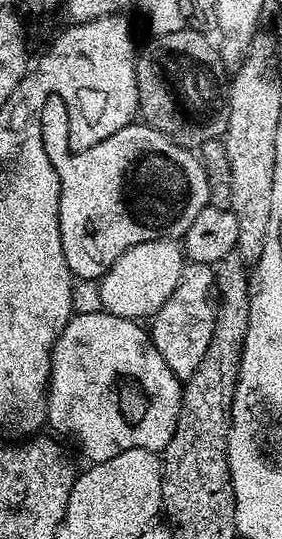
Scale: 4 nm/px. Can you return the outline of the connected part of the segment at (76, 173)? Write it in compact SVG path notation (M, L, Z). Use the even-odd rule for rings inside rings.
M130 124L119 128L119 132L107 136L107 140L99 140L99 144L91 144L91 148L86 150L66 153L66 158L61 163L56 163L55 169L58 172L61 184L59 222L61 239L63 240L63 254L69 265L69 273L78 279L100 280L109 271L111 264L115 264L115 260L119 260L119 256L123 256L123 252L127 252L127 248L131 248L135 244L143 244L147 240L162 236L183 236L191 227L191 223L199 216L199 212L202 212L205 206L210 205L209 172L200 157L190 147L181 146L178 142L172 142L167 135L159 132L154 126L148 124L137 125Z

